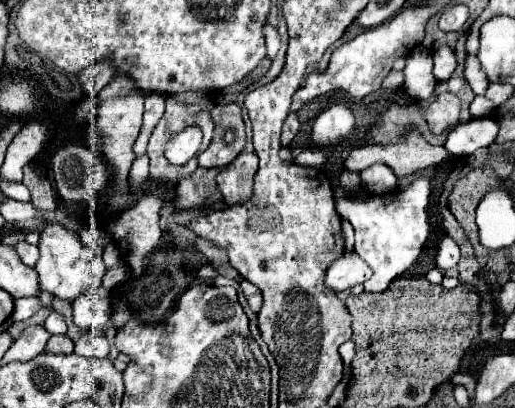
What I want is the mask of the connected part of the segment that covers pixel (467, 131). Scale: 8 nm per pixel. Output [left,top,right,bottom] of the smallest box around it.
[445,117,497,157]

